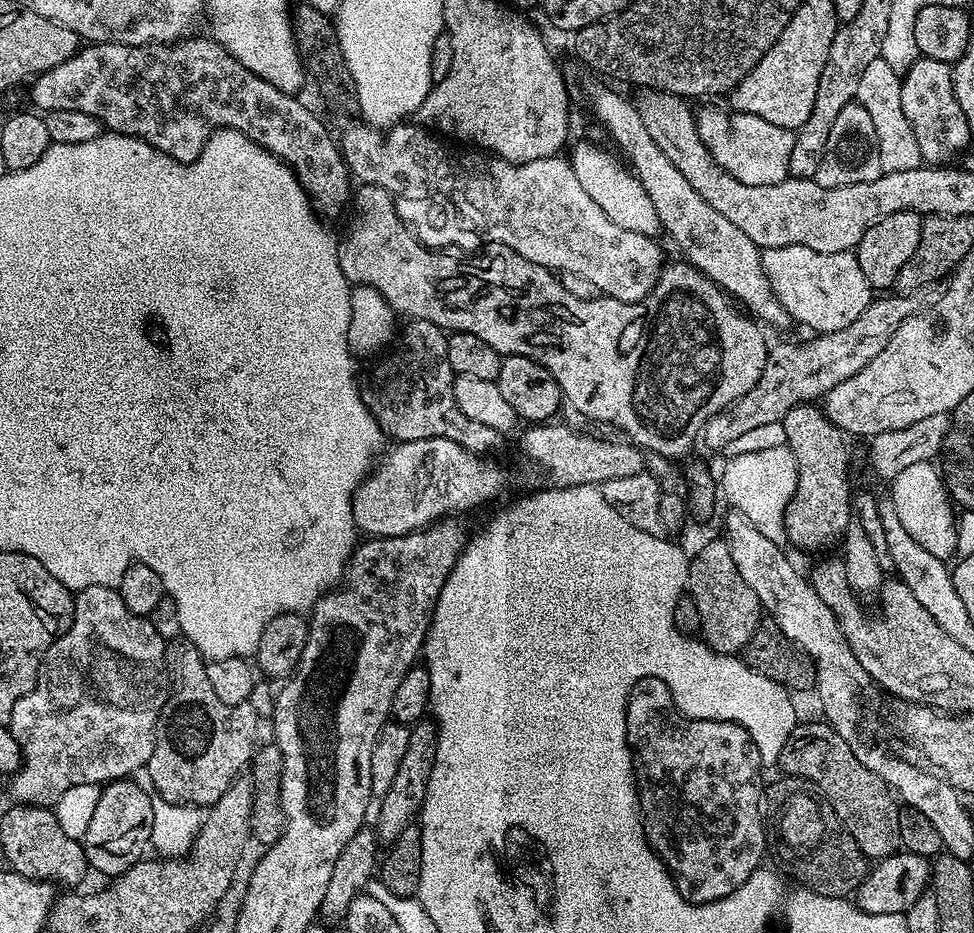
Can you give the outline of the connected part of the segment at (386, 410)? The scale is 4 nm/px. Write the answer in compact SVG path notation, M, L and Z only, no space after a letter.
M409 319L408 324L397 331L393 341L371 361L372 369L359 377L360 397L385 437L396 442L421 440L422 438L450 438L466 450L477 454L492 454L502 440L502 433L490 430L490 426L482 426L466 418L462 410L458 410L458 402L454 398L454 373L446 358L448 336L445 329L434 322Z

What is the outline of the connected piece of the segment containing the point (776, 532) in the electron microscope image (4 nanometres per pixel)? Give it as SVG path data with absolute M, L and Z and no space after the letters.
M785 444L780 447L731 456L724 463L726 464L722 474L718 476L723 499L725 496L730 506L754 524L764 537L778 545L783 545L787 541L784 524L785 510L797 486L797 464L794 460L794 454Z

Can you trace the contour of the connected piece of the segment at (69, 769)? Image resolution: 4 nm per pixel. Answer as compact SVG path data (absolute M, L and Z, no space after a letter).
M86 586L75 593L72 606L72 625L65 632L60 633L51 646L44 652L40 660L40 669L36 675L36 684L26 695L14 702L14 710L10 714L7 726L11 729L14 738L21 748L23 764L11 777L12 800L21 804L36 804L39 808L49 807L66 790L74 786L86 786L87 784L99 784L101 786L114 781L131 777L134 770L145 767L154 754L156 745L156 726L160 723L160 711L164 705L166 695L166 673L164 670L164 646L166 641L154 630L151 619L147 616L139 616L131 613L126 608L125 602L117 592L116 588L106 586Z

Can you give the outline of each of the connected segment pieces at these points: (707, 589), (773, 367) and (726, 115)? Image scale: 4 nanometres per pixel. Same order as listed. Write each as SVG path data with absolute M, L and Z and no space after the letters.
M724 538L712 540L697 550L688 562L687 595L694 598L700 615L699 635L703 643L723 655L737 655L743 651L762 623L762 609L758 596L750 590L738 574L738 568Z
M920 292L883 296L886 297L873 299L866 310L842 330L815 335L811 337L812 340L802 344L773 343L769 347L766 365L758 382L746 395L707 421L700 435L701 443L704 442L710 450L722 452L729 441L755 428L782 422L786 414L799 404L823 399L839 382L858 374L867 362L878 356L883 347L889 345L902 322L923 309L926 300Z
M704 108L694 116L696 130L712 160L746 186L770 186L789 179L790 150L794 150L795 131L774 126L774 122L766 122L766 118L754 114L721 108Z

